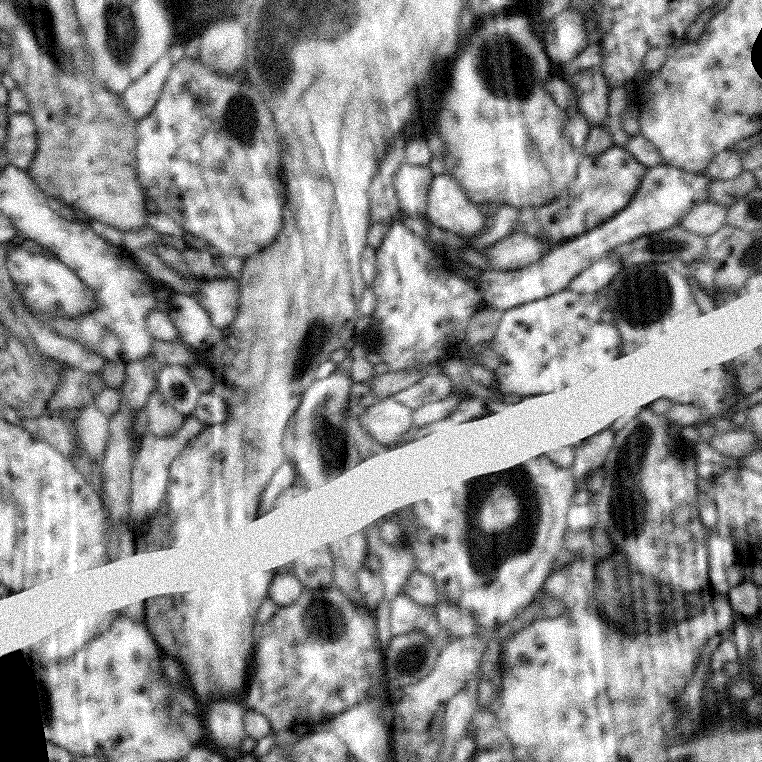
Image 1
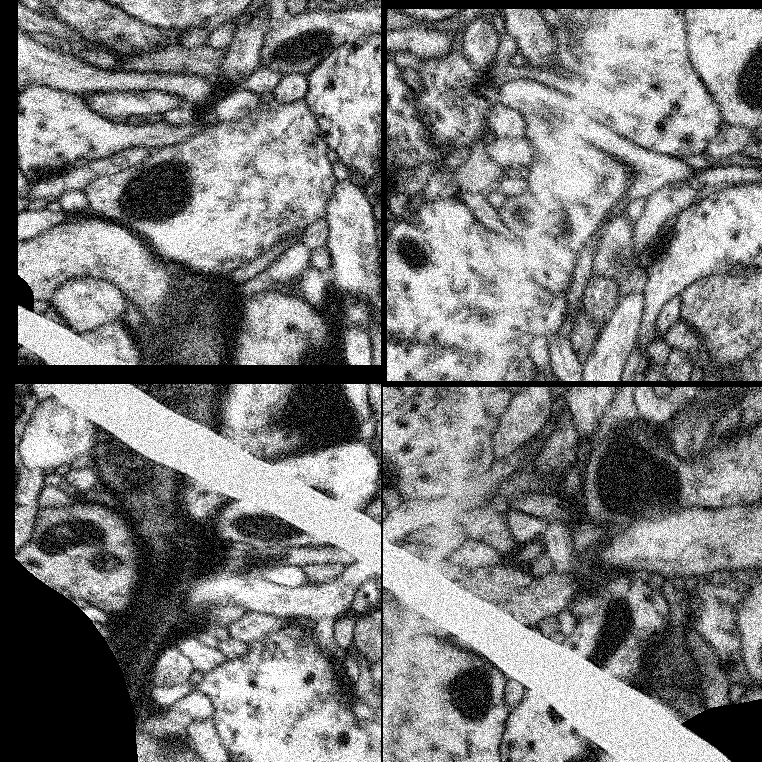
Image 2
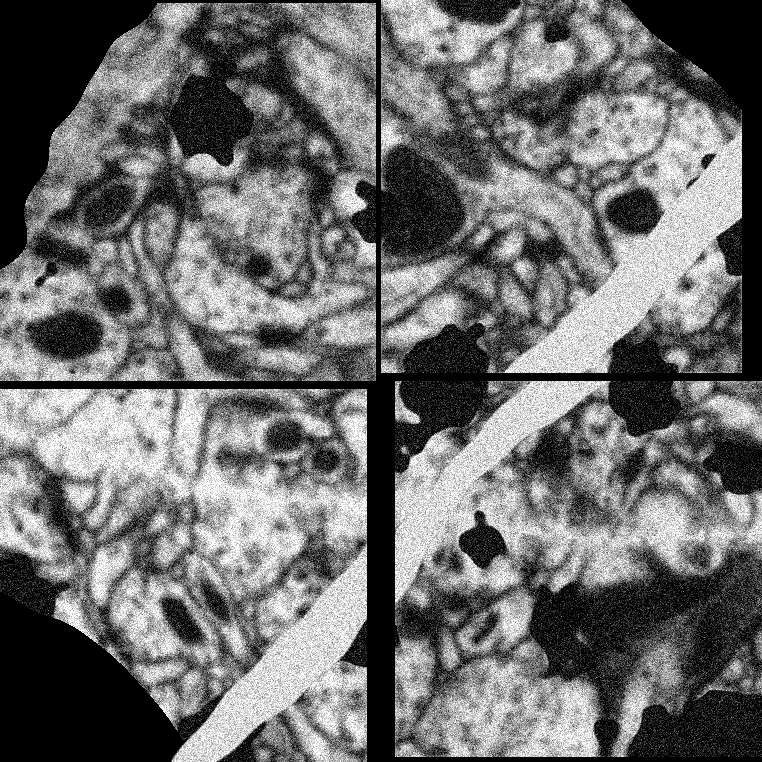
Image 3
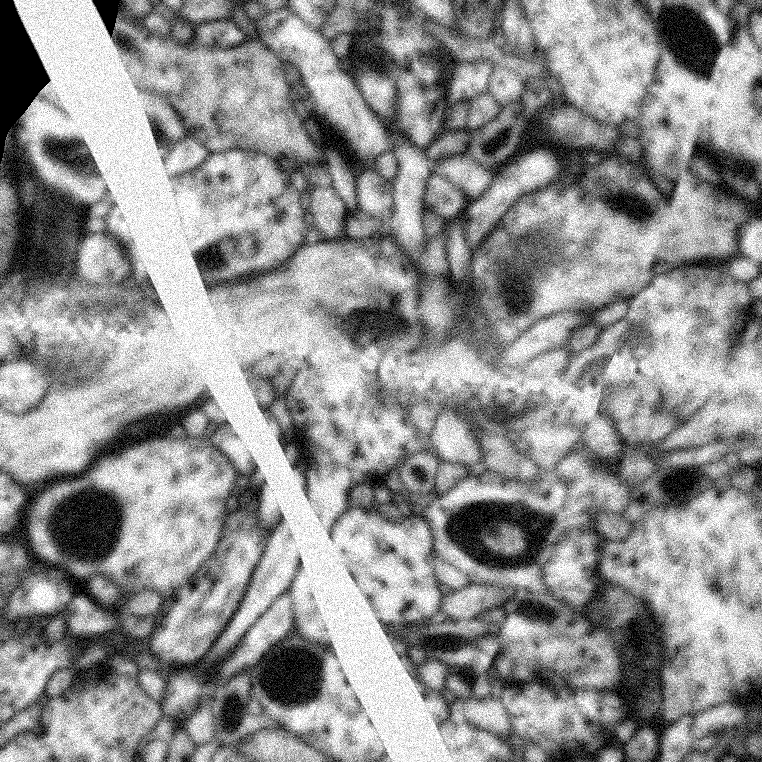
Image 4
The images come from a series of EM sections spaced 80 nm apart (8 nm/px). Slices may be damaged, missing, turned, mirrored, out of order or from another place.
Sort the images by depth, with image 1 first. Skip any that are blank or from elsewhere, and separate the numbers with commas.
1, 4, 3, 2

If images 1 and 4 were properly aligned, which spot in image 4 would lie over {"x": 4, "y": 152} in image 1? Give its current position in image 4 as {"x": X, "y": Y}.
{"x": 239, "y": 16}

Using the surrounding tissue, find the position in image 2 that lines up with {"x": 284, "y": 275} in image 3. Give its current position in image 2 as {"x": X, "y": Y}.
{"x": 686, "y": 311}

